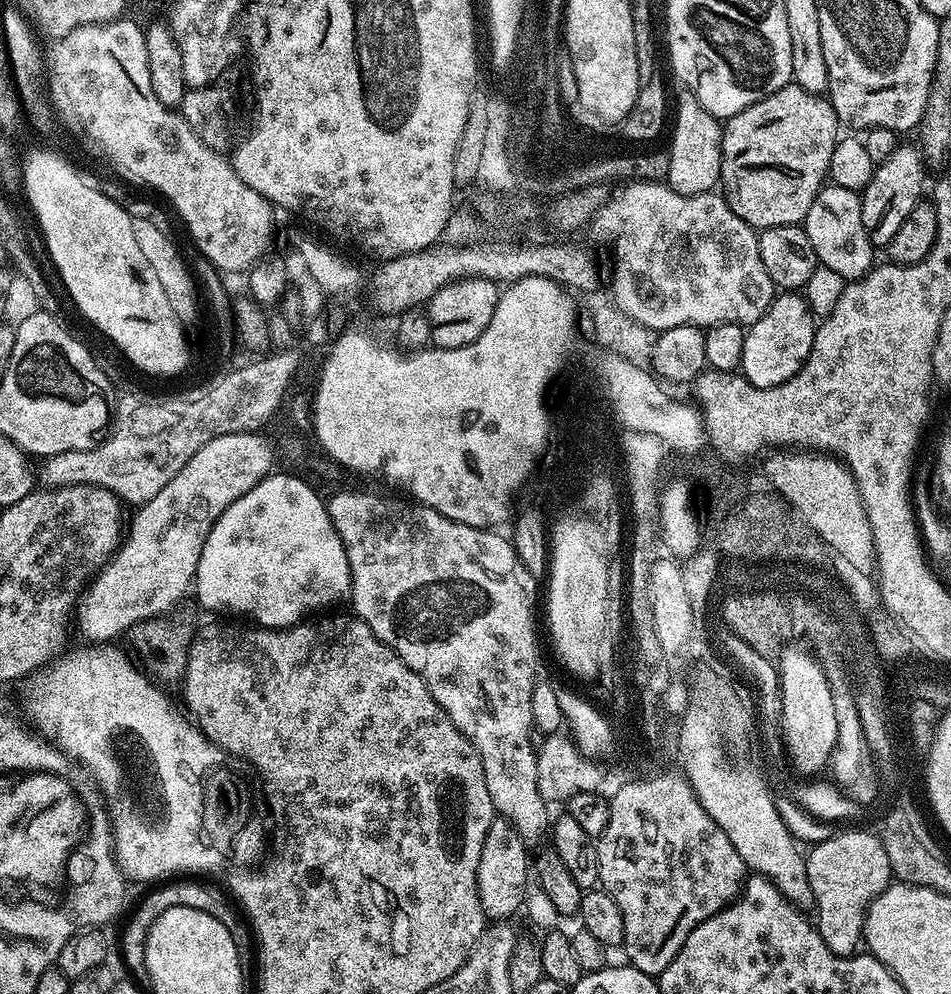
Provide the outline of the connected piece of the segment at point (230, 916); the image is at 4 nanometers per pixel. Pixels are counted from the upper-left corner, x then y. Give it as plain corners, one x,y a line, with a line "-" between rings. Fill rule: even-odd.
180,878
175,882
164,882
159,886
153,887
151,889
153,892
133,910
132,917
125,922
124,933
120,936
120,956
124,959
125,966
133,972
133,974
131,973
133,977
147,977
148,971
144,965
144,940
148,937
148,931
152,923
155,922
163,912
170,910
174,906
190,906
191,908
197,908
206,914
210,914
210,918
218,918
218,922
222,922
222,926
226,926
226,930
230,930
230,938
234,938
234,946
238,950
238,958
241,962
248,962
248,959
250,959
250,961
253,959
254,936
250,931
249,925
245,923
243,919
240,921
239,918
236,917
237,909
233,907
223,895
221,895
222,897
215,896
210,889
203,888
200,884
191,884
188,880
191,879

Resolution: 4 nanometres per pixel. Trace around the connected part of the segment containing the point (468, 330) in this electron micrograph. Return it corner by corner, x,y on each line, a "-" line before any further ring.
481,276
451,280
428,301
426,311
431,320
431,343
437,348
461,348
485,335
493,327
501,289
497,281

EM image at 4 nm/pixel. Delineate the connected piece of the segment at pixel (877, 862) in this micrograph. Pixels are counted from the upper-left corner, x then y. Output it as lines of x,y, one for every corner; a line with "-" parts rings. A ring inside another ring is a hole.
840,832
821,844
816,844
806,852
806,874
810,878
810,890
814,890
816,907
814,909
814,923
820,930
820,936
839,956
852,956
861,947
864,935
864,919
868,908
893,883
894,877
890,858
886,858
883,839
872,832

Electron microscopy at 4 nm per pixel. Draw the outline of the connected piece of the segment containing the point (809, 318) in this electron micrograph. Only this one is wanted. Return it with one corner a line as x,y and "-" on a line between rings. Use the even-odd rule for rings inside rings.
784,290
773,299
772,305
758,318
758,322
747,325
744,334
744,345
742,346
742,362
740,368
742,374
754,386
759,388
773,388
798,374
814,346
816,329
818,327
817,317
813,316
808,309
808,301
796,290

